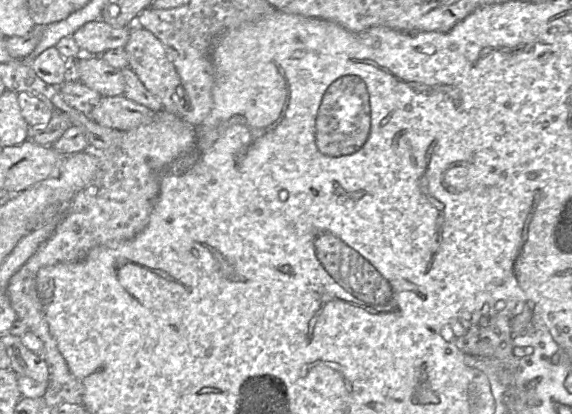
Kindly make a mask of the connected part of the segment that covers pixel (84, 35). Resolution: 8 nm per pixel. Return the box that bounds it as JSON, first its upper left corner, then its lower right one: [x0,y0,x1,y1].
[72,18,130,56]

